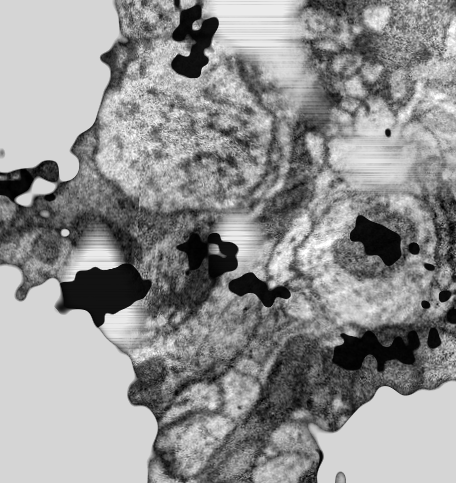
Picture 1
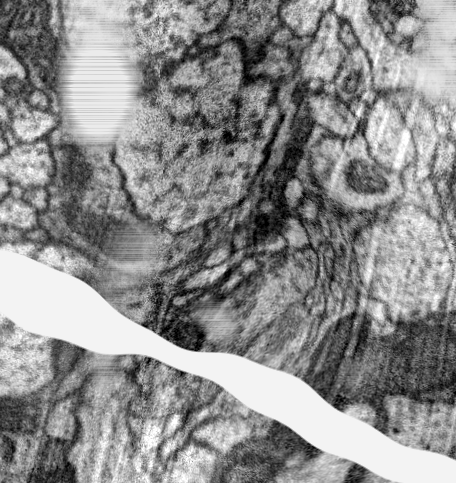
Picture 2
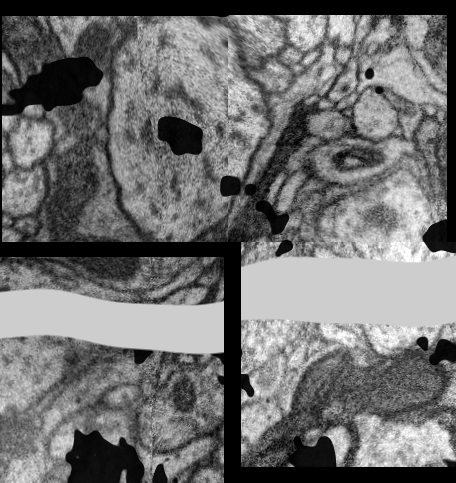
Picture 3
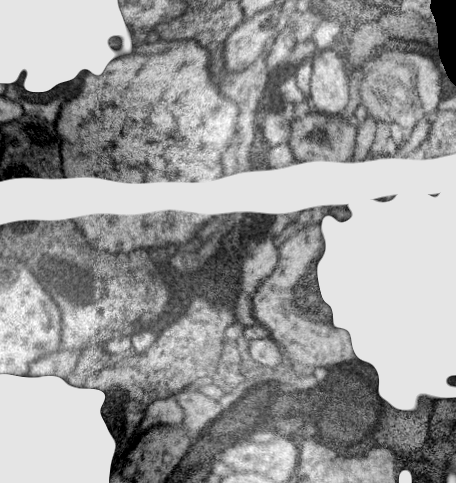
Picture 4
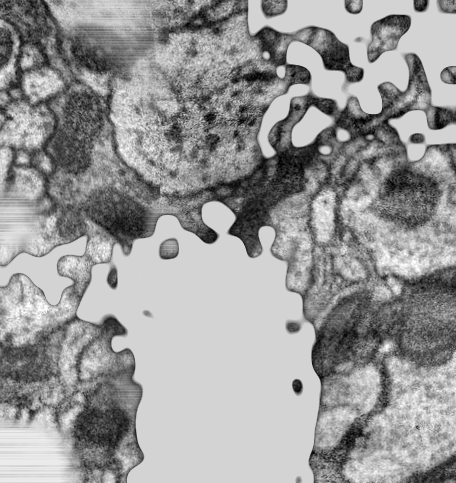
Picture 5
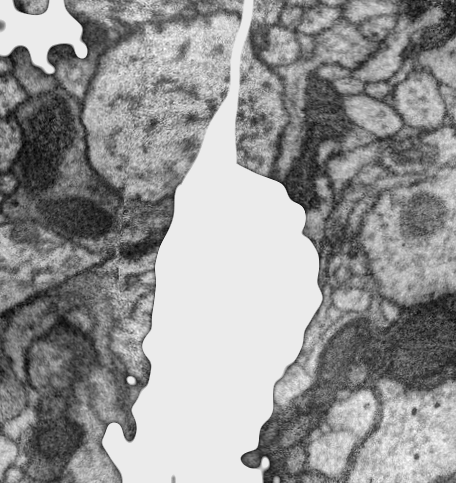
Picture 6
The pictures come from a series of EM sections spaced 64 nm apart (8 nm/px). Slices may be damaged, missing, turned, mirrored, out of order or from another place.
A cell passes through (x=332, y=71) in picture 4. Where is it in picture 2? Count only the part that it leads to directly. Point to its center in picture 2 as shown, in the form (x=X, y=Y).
(x=388, y=140)

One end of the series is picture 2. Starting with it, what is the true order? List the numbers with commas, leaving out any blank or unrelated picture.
2, 3, 6, 5, 1, 4

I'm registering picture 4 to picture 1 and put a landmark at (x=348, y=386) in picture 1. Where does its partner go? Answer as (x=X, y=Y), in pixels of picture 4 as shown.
(x=317, y=416)

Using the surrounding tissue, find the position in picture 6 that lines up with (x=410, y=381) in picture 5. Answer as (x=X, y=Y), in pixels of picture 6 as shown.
(x=398, y=406)

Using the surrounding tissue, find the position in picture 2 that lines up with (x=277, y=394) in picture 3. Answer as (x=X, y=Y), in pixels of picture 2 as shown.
(x=288, y=359)

